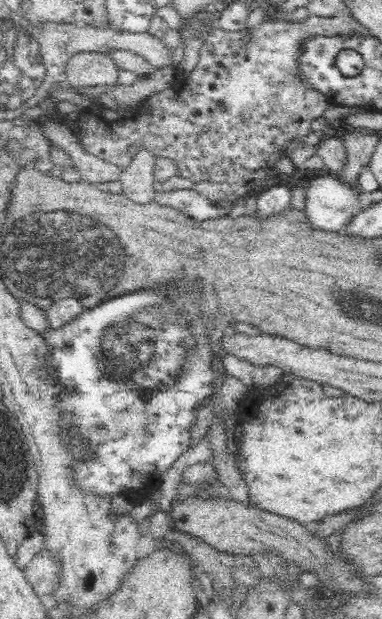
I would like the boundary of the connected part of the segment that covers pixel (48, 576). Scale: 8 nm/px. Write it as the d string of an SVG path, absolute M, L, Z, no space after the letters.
M46 547L33 557L23 571L26 581L32 585L39 598L45 595L51 596L58 586L60 561Z

